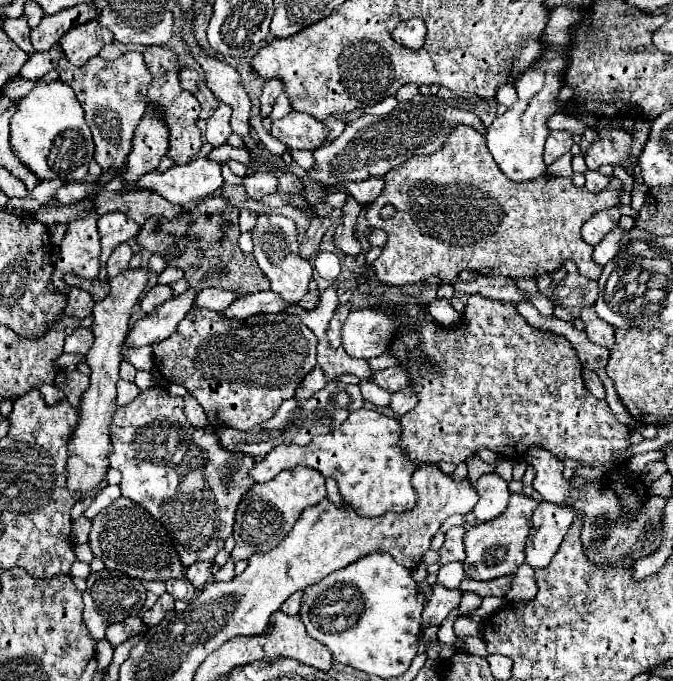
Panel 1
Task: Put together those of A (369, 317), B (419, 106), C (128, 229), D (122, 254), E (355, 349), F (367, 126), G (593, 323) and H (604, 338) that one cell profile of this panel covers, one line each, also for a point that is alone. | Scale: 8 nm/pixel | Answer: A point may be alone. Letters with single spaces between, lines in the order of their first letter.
A E
B F
C
D
G H

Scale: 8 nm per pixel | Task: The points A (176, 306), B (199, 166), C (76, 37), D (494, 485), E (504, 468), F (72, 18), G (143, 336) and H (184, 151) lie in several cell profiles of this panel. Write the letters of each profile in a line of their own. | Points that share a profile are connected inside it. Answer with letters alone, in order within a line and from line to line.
A G
B
C
D
E
F
H

